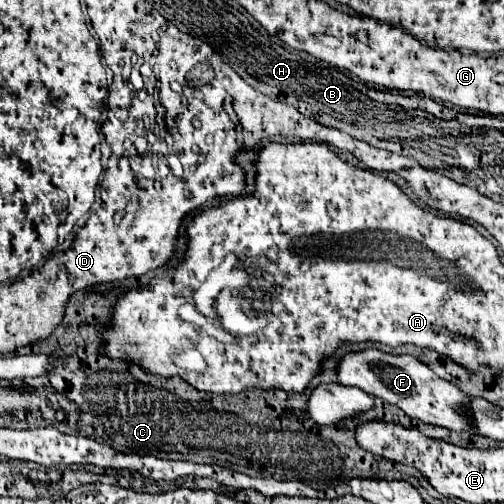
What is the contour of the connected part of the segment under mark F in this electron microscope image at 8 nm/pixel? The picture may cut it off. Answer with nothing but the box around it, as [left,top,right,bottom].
[338,348,478,434]

